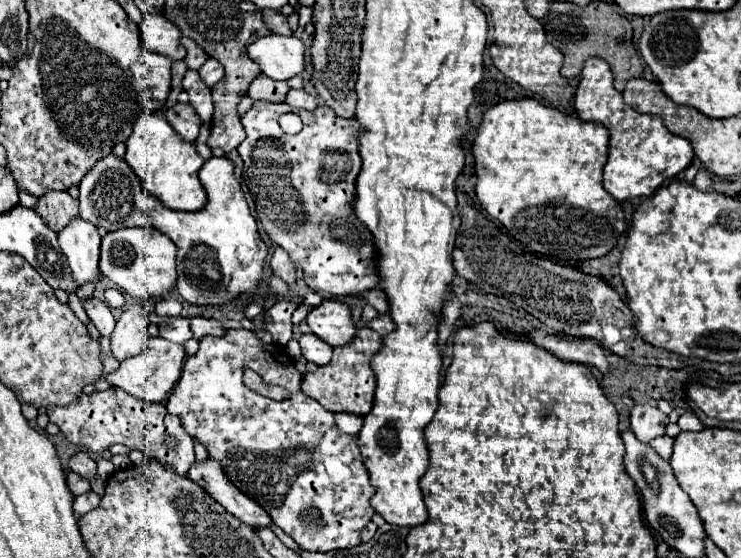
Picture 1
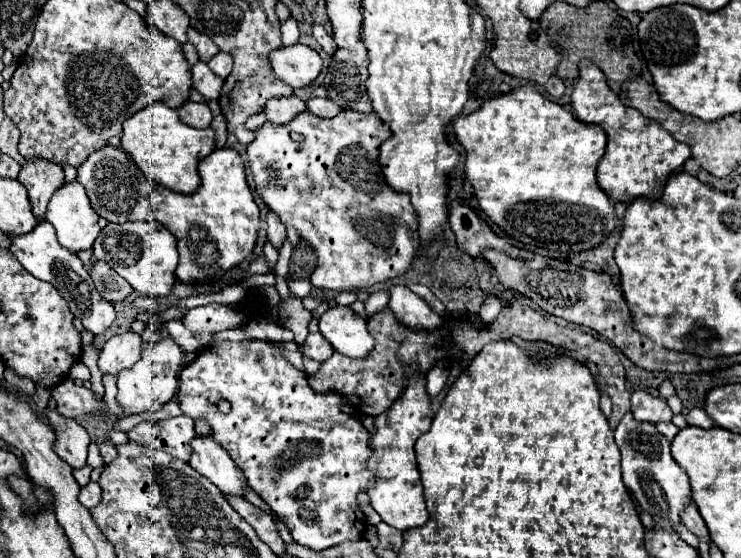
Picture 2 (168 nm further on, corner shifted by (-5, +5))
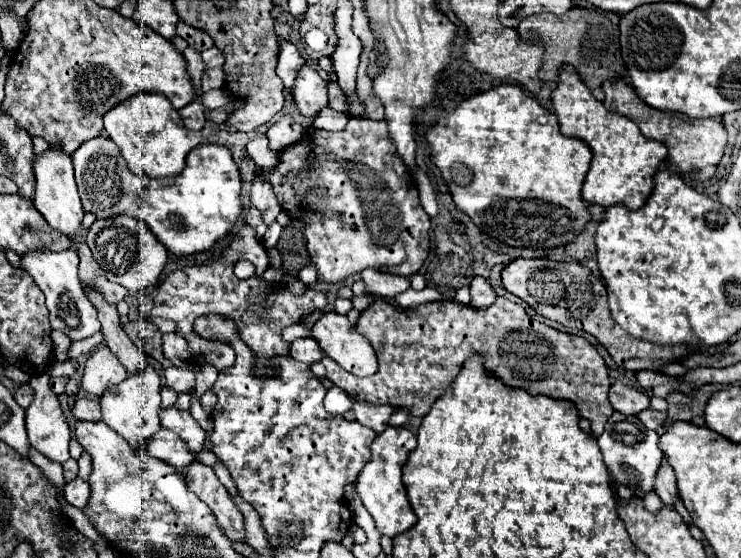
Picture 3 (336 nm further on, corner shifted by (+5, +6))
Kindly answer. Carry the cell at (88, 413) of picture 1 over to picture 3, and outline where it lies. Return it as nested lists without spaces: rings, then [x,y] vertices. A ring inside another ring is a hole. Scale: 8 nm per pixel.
[[[164,427],[150,437],[146,451],[152,457],[168,461],[176,469],[184,469],[190,463],[190,455],[186,453],[186,445],[182,445],[182,439],[174,431]]]

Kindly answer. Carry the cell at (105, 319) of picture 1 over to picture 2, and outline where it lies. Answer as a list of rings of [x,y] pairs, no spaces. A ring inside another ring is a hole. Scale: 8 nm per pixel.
[[[42,220],[38,222],[38,226],[28,232],[28,234],[22,234],[22,236],[10,236],[12,240],[12,246],[10,246],[10,252],[18,258],[18,262],[36,278],[44,280],[44,282],[50,282],[56,286],[56,290],[60,292],[60,296],[68,302],[68,308],[72,310],[72,314],[76,318],[80,318],[82,326],[92,332],[92,334],[104,334],[112,322],[114,322],[114,306],[110,302],[106,302],[98,290],[94,288],[94,282],[88,274],[88,270],[84,268],[82,260],[72,254],[70,250],[64,250],[64,246],[58,244],[56,240],[56,234],[54,234],[54,228],[50,226],[50,222]]]

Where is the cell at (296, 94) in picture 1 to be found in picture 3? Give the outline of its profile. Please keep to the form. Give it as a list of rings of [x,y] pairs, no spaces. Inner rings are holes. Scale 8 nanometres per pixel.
[[[324,107],[316,113],[314,117],[314,127],[318,129],[326,129],[326,131],[338,131],[338,129],[344,129],[348,121],[348,115],[346,113],[338,113],[330,107]]]

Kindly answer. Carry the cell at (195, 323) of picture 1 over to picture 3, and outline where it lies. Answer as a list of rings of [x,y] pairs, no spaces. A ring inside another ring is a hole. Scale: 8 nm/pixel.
[[[148,365],[144,371],[130,375],[120,385],[116,385],[114,391],[106,391],[100,399],[102,421],[112,431],[122,435],[140,453],[144,453],[148,437],[152,437],[160,429],[160,417],[158,417],[158,413],[160,413],[160,385],[162,385],[160,381],[162,381],[160,373],[152,365]]]

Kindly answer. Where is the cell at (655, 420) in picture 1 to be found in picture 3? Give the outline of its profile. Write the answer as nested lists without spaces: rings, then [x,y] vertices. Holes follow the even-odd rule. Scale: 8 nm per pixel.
[[[616,381],[610,387],[610,403],[614,407],[614,411],[620,411],[624,415],[638,415],[644,409],[650,409],[650,399],[646,393],[628,387],[620,381]]]

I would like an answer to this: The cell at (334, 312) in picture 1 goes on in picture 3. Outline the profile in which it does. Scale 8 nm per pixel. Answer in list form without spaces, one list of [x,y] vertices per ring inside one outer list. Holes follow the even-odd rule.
[[[336,311],[324,313],[314,323],[312,337],[318,341],[324,355],[334,359],[342,369],[358,377],[376,373],[378,363],[372,345],[344,315],[338,315]]]

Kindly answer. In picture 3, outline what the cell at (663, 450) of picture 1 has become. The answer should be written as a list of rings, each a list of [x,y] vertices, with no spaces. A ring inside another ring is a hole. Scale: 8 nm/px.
[[[646,409],[646,413],[640,413],[638,415],[638,419],[646,425],[646,429],[654,429],[654,431],[660,431],[660,429],[664,429],[664,425],[666,425],[666,413],[662,413],[662,411],[654,411],[654,409]]]

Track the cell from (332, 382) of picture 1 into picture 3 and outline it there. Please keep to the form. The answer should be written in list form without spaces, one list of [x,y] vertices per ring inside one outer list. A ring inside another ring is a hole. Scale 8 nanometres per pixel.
[[[496,297],[486,309],[464,307],[450,301],[396,309],[392,303],[376,299],[360,313],[358,333],[362,333],[376,351],[376,383],[372,377],[368,385],[360,385],[360,379],[344,371],[334,359],[320,359],[326,367],[326,377],[354,401],[390,403],[394,407],[408,407],[412,415],[426,415],[432,403],[454,383],[464,361],[472,353],[482,353],[486,357],[486,369],[502,377],[502,381],[508,381],[506,385],[522,387],[534,395],[574,401],[578,413],[592,421],[592,433],[596,437],[602,435],[604,421],[614,413],[608,401],[608,367],[598,349],[584,337],[562,333],[530,319],[520,303],[506,297]]]

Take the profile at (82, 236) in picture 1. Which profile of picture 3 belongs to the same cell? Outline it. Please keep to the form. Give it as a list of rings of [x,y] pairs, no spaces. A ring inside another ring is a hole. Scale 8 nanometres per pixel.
[[[50,147],[44,155],[36,155],[34,161],[34,175],[36,175],[36,197],[34,207],[42,213],[42,217],[48,221],[48,225],[68,237],[78,235],[84,219],[84,209],[78,197],[76,181],[74,181],[74,169],[70,155],[62,153],[58,147]]]

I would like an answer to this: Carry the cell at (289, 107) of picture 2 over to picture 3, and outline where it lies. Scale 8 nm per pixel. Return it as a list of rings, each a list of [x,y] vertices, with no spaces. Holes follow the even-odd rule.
[[[280,115],[278,121],[268,125],[268,131],[266,131],[272,151],[284,149],[284,145],[292,145],[302,135],[304,135],[304,127],[300,123],[296,123],[292,119],[292,115]]]

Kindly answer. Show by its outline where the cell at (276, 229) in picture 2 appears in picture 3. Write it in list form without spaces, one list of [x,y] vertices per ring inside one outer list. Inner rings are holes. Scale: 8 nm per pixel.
[[[258,175],[254,177],[250,201],[252,201],[252,205],[254,205],[256,209],[260,209],[262,221],[264,221],[266,225],[272,225],[272,223],[276,221],[278,213],[282,211],[280,205],[276,203],[276,197],[274,197],[272,189],[270,189],[270,183],[268,183],[268,181],[262,181],[262,177],[258,177]]]

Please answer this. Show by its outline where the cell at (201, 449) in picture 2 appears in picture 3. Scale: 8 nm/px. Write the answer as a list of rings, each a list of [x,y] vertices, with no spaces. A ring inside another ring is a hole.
[[[170,407],[168,411],[160,411],[160,423],[166,429],[172,429],[188,445],[192,459],[198,461],[198,455],[206,449],[206,431],[192,419],[192,415],[188,411],[178,411],[176,407]]]

